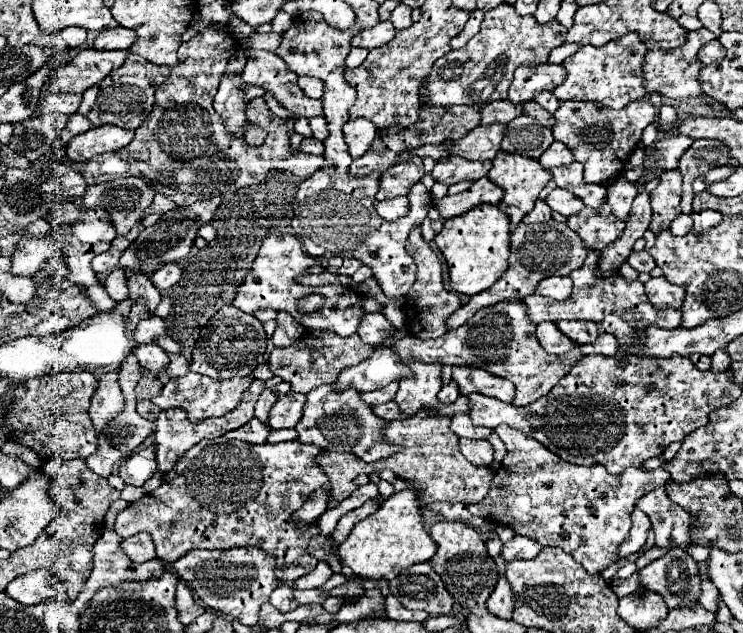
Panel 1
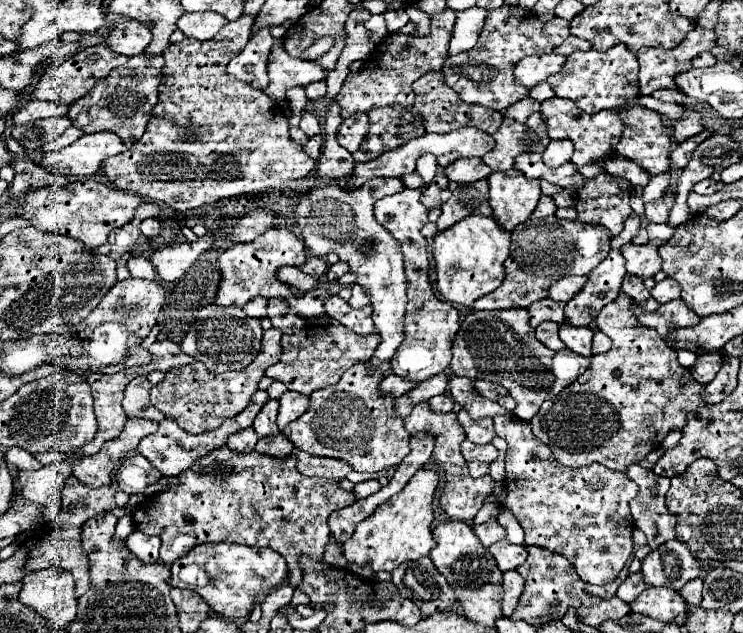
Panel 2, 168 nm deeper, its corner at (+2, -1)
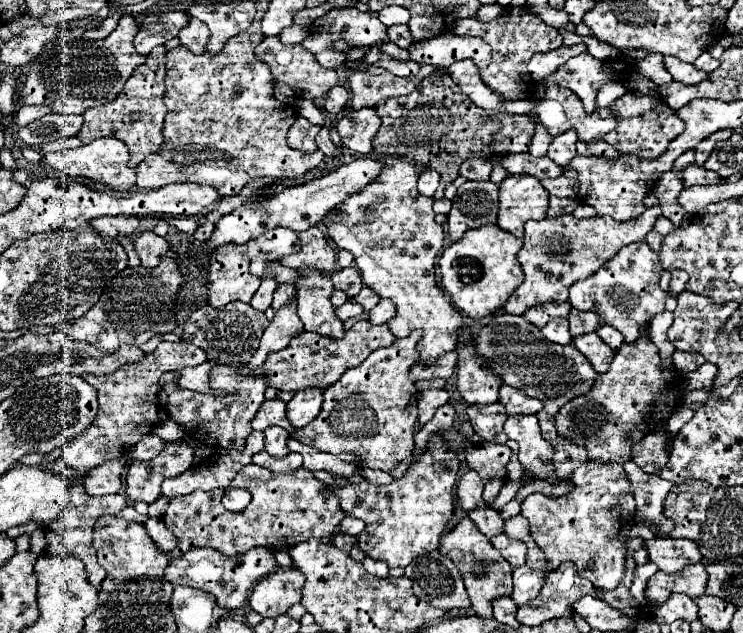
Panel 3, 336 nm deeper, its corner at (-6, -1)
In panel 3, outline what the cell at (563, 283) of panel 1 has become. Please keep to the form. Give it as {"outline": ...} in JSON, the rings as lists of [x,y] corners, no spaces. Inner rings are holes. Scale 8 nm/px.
{"outline":[[[646,241],[630,243],[622,247],[608,263],[604,263],[594,275],[578,281],[570,289],[570,305],[578,311],[596,311],[608,325],[624,335],[626,343],[634,343],[652,317],[664,311],[666,293],[660,289],[660,259]]]}

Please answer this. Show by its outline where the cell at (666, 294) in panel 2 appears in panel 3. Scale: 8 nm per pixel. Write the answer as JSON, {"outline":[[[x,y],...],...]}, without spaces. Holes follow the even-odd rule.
{"outline":[[[672,271],[672,279],[670,279],[670,293],[676,297],[686,289],[686,281],[688,281],[688,273],[686,271]]]}

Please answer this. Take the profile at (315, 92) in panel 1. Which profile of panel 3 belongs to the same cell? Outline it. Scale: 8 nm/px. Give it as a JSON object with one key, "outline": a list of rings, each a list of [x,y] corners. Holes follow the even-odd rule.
{"outline":[[[332,87],[326,93],[326,101],[324,101],[324,109],[332,115],[342,113],[348,107],[348,91],[344,87]]]}

